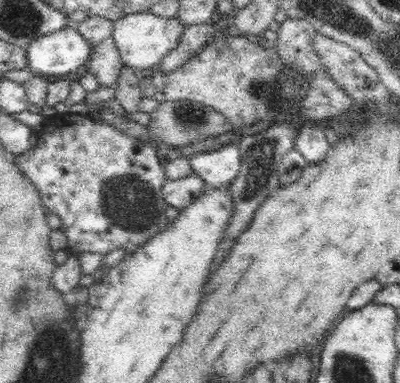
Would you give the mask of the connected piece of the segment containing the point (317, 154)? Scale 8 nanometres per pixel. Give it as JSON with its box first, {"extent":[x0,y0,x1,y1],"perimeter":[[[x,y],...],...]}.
{"extent":[296,124,331,164],"perimeter":[[[303,124],[297,134],[296,147],[308,164],[319,164],[327,158],[331,146],[325,139],[325,131],[310,124]]]}

